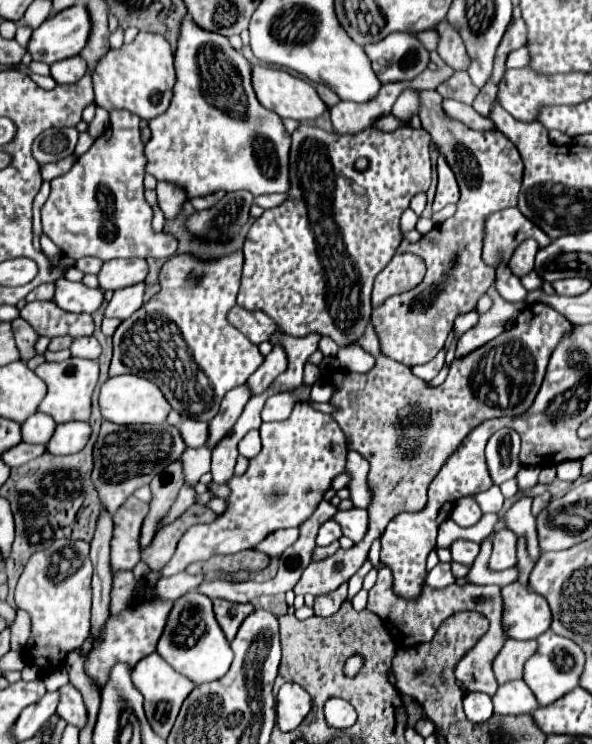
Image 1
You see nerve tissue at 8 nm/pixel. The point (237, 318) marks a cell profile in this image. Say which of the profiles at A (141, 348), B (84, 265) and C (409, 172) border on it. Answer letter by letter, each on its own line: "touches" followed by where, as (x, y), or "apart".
A: touches (238, 329)
B: apart
C: touches (259, 310)

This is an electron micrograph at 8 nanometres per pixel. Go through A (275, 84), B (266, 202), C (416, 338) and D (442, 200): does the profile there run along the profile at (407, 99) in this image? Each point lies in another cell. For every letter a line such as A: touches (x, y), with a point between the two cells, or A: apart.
A: apart
B: apart
C: touches (419, 103)
D: apart

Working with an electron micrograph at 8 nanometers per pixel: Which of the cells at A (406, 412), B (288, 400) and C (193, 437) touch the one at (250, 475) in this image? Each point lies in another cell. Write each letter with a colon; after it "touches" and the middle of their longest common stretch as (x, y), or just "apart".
A: touches (341, 430)
B: touches (292, 410)
C: apart

